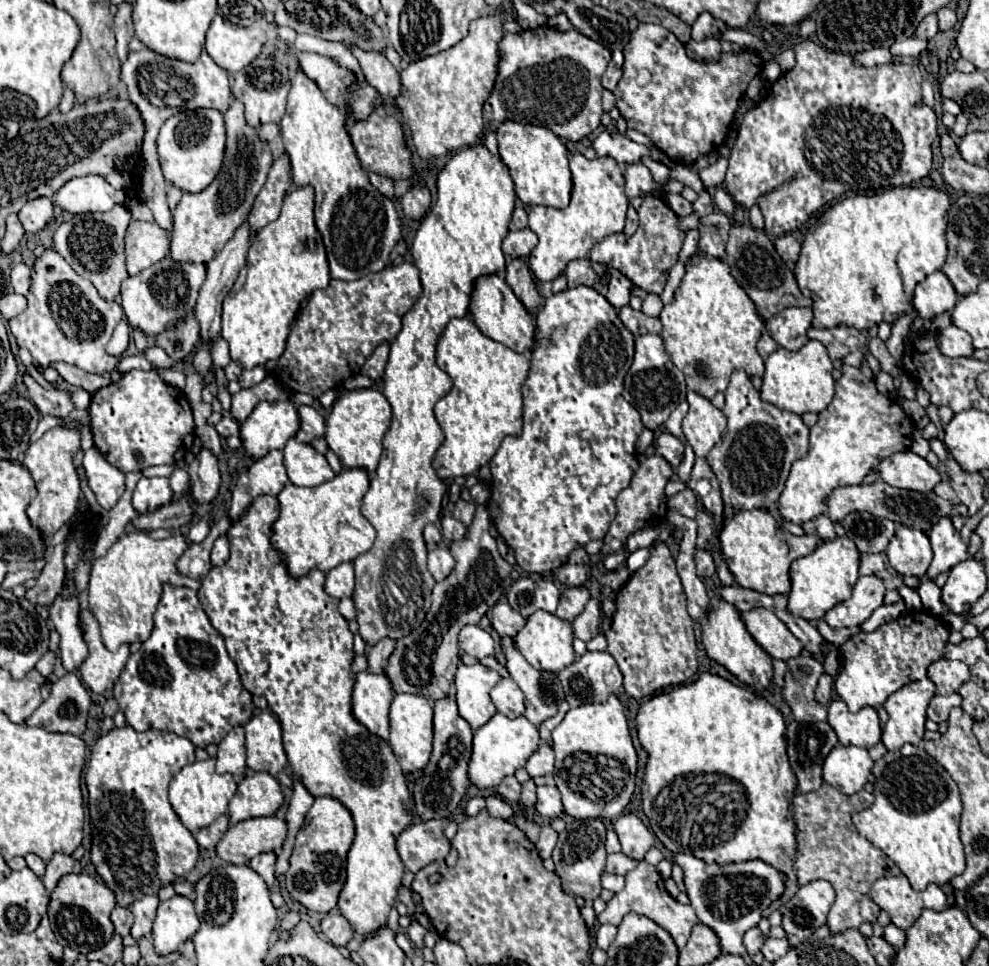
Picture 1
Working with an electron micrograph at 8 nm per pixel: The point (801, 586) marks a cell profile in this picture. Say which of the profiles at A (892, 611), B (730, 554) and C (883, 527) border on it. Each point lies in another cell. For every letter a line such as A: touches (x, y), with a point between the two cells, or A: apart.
A: apart
B: touches (793, 561)
C: touches (854, 543)

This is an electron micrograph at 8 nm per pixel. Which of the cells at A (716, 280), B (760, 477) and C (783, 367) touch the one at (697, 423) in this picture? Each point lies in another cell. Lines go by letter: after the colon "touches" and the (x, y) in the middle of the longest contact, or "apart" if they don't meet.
A: touches (698, 393)
B: touches (723, 432)
C: apart

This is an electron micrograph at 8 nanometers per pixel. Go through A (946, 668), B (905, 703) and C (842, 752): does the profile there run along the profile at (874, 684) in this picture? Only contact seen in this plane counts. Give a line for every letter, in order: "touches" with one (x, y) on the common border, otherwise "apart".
A: touches (932, 663)
B: touches (901, 687)
C: apart

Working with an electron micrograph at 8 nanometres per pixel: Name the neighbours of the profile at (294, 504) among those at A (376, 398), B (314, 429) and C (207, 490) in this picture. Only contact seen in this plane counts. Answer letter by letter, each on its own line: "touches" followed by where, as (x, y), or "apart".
A: touches (358, 467)
B: apart
C: apart

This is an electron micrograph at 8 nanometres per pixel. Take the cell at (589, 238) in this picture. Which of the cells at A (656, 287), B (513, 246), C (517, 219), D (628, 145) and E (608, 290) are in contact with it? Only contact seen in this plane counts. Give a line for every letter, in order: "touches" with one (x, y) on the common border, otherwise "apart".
A: touches (602, 239)
B: touches (536, 242)
C: touches (528, 217)
D: touches (613, 158)
E: touches (575, 259)

